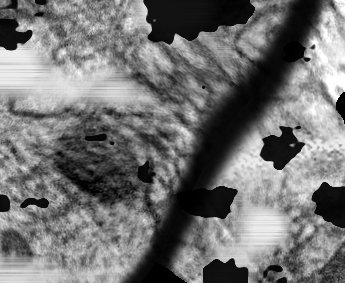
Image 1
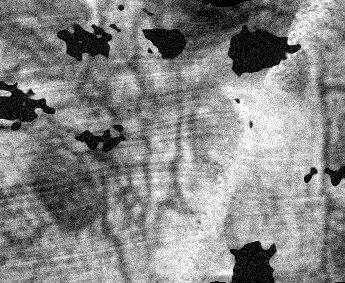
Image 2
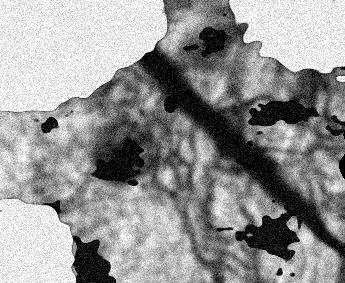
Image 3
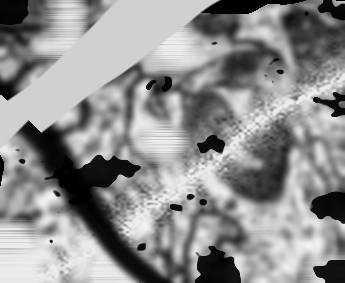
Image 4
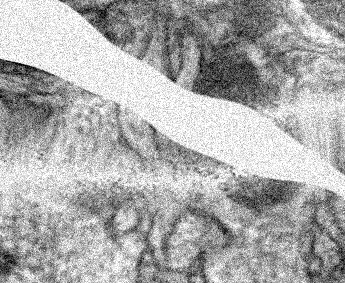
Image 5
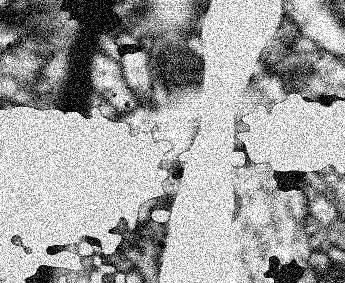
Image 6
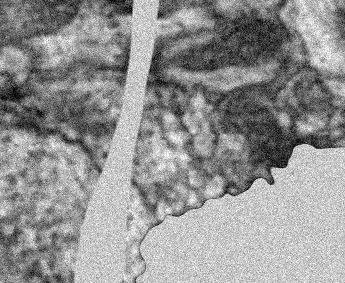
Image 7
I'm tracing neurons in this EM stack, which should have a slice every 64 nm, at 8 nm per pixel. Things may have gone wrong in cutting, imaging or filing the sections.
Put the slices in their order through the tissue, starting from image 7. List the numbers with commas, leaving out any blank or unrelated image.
7, 6, 5, 4, 3, 2, 1

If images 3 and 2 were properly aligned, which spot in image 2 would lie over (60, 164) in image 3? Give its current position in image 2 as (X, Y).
(16, 199)

